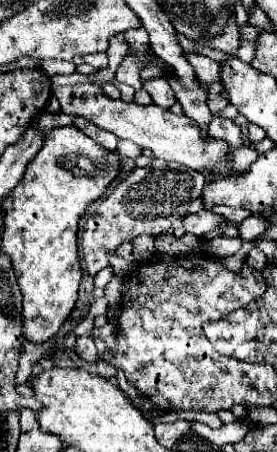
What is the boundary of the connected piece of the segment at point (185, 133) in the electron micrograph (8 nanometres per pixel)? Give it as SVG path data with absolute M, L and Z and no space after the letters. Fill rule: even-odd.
M84 83L84 85L66 85L66 87L56 87L54 97L60 103L62 113L72 113L78 117L90 119L94 125L98 125L104 131L114 133L118 139L130 139L136 145L150 149L154 157L164 159L164 161L176 161L186 167L192 167L200 173L206 175L208 181L216 181L218 175L226 173L226 161L230 151L226 151L226 143L218 143L218 139L208 137L202 141L198 135L198 127L186 119L186 115L174 115L168 109L162 109L158 105L136 105L136 103L126 103L126 101L116 101L104 95L96 85Z

